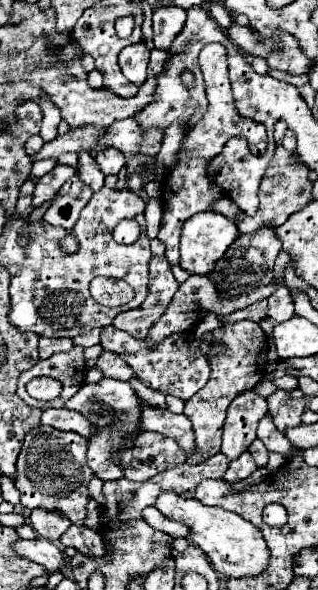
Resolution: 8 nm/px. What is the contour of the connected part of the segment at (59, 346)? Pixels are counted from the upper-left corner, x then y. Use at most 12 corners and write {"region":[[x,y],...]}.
{"region":[[40,338],[40,360],[56,352],[68,352],[72,340]]}

